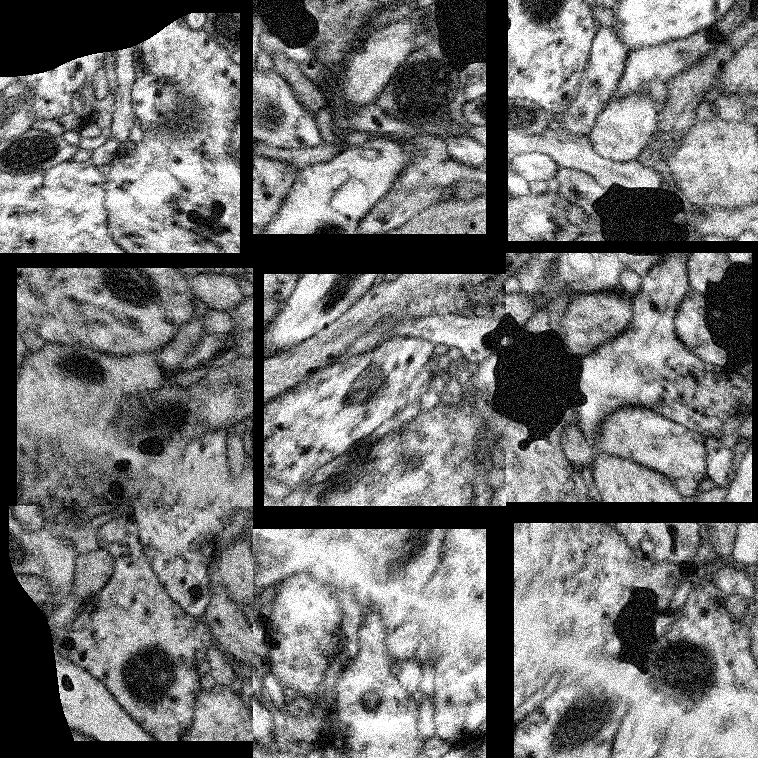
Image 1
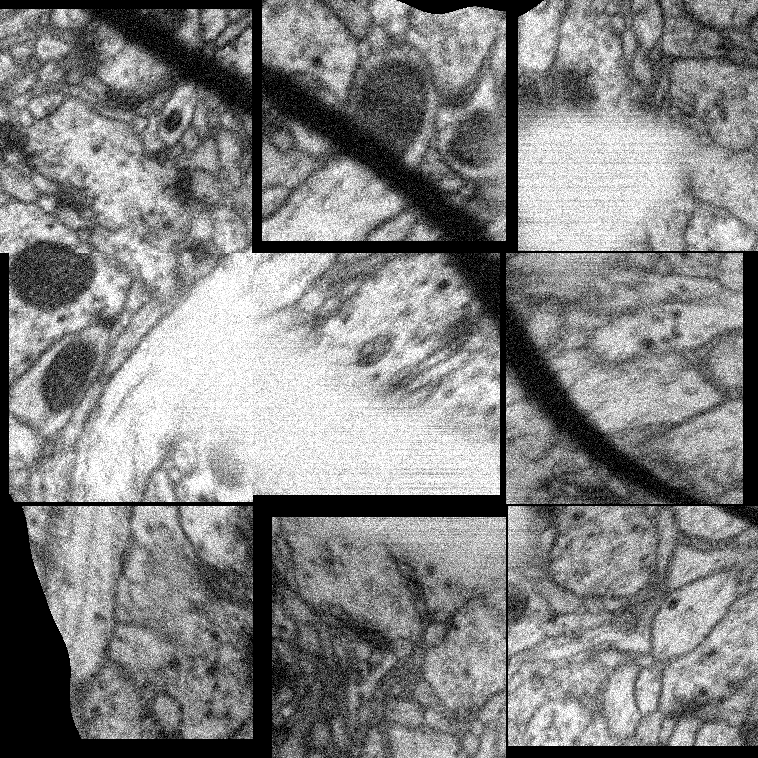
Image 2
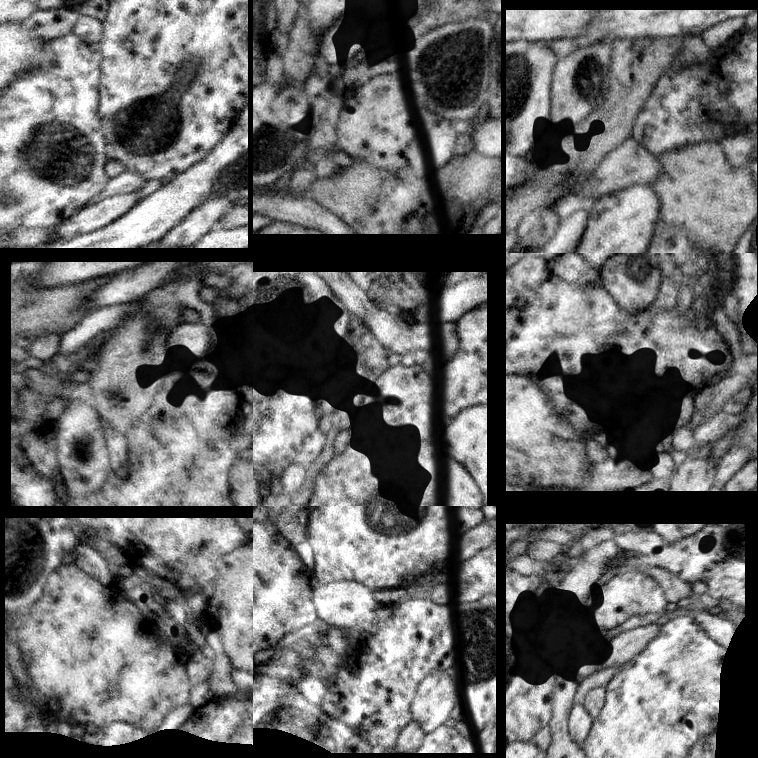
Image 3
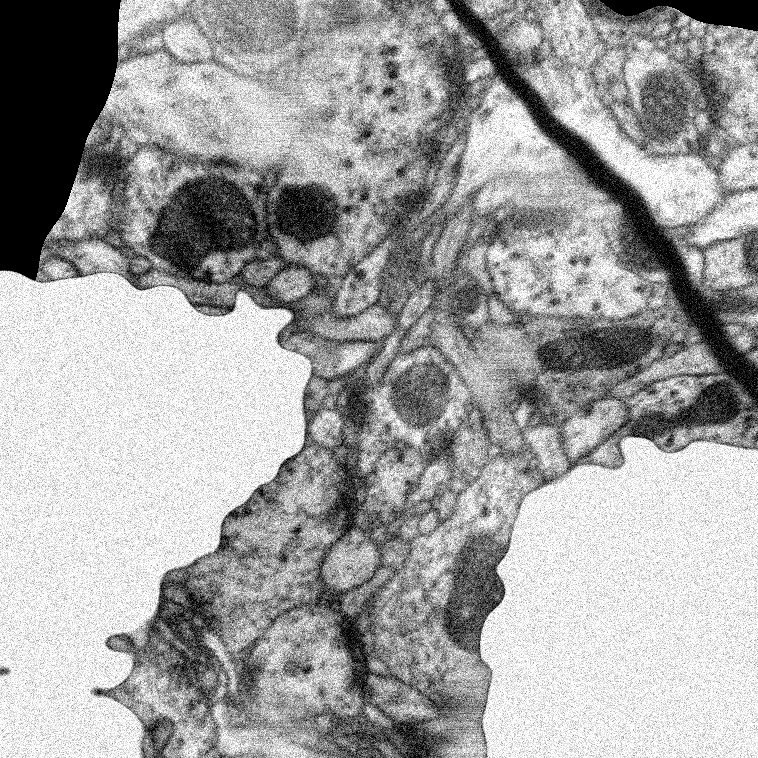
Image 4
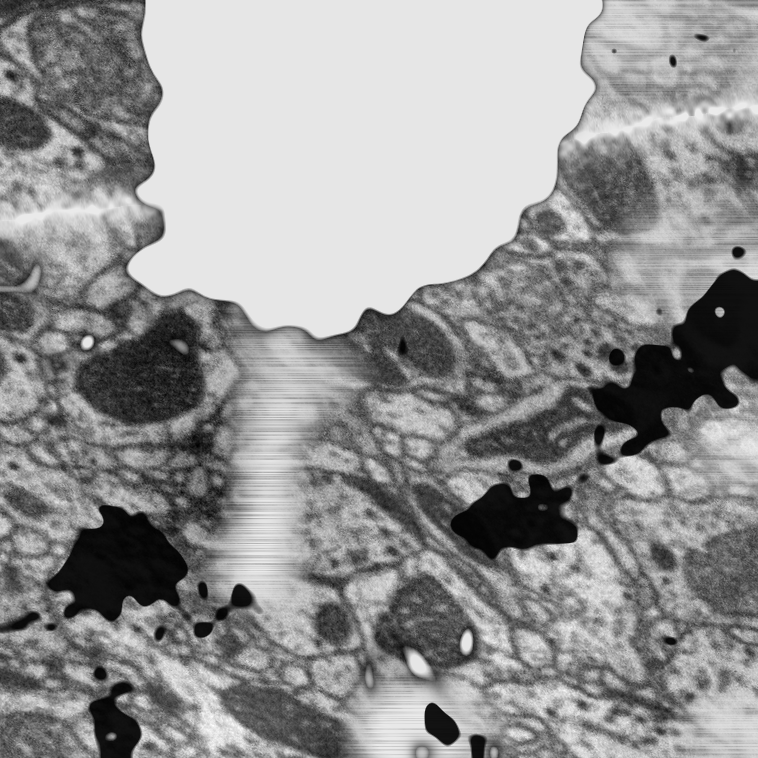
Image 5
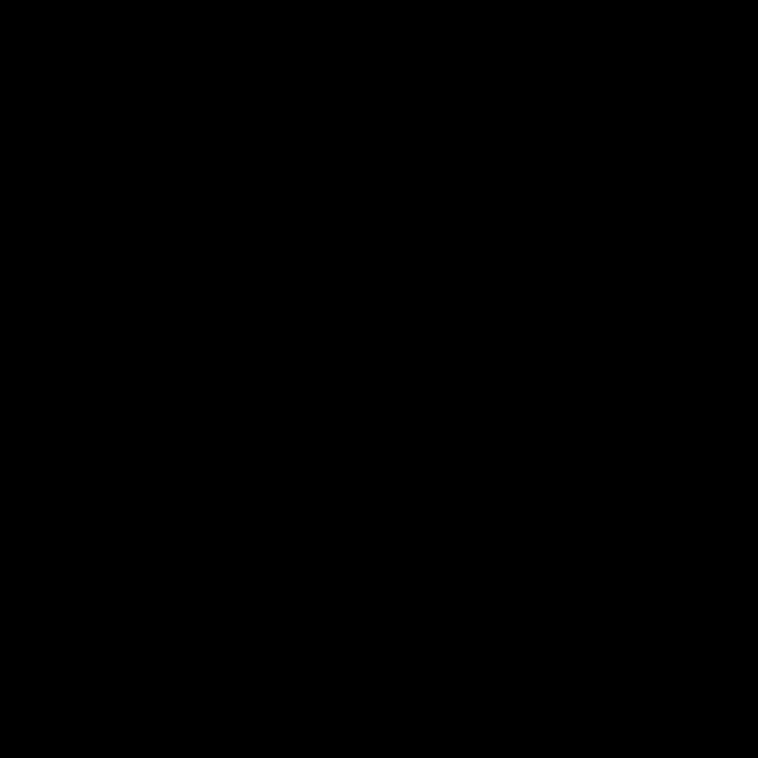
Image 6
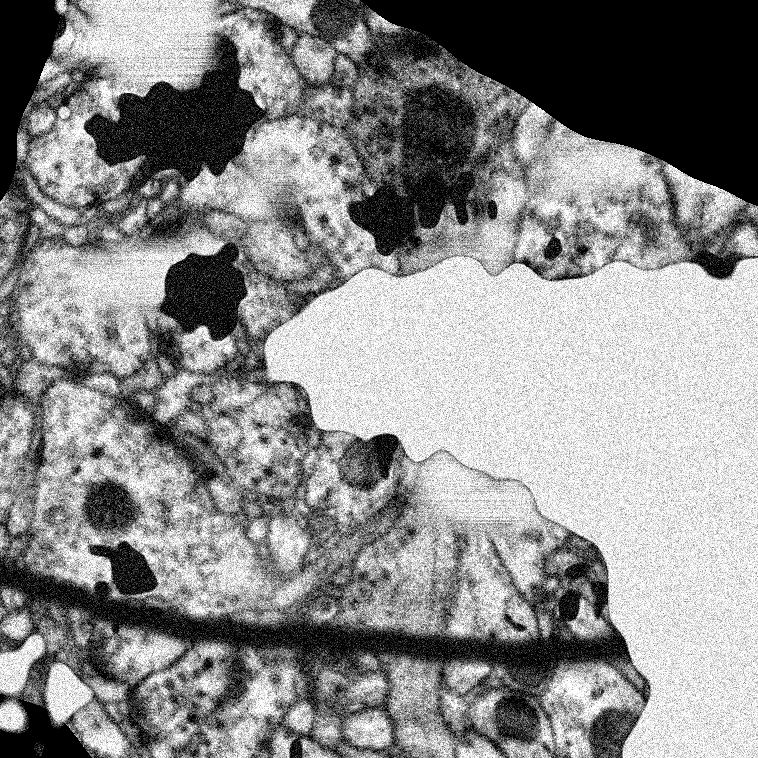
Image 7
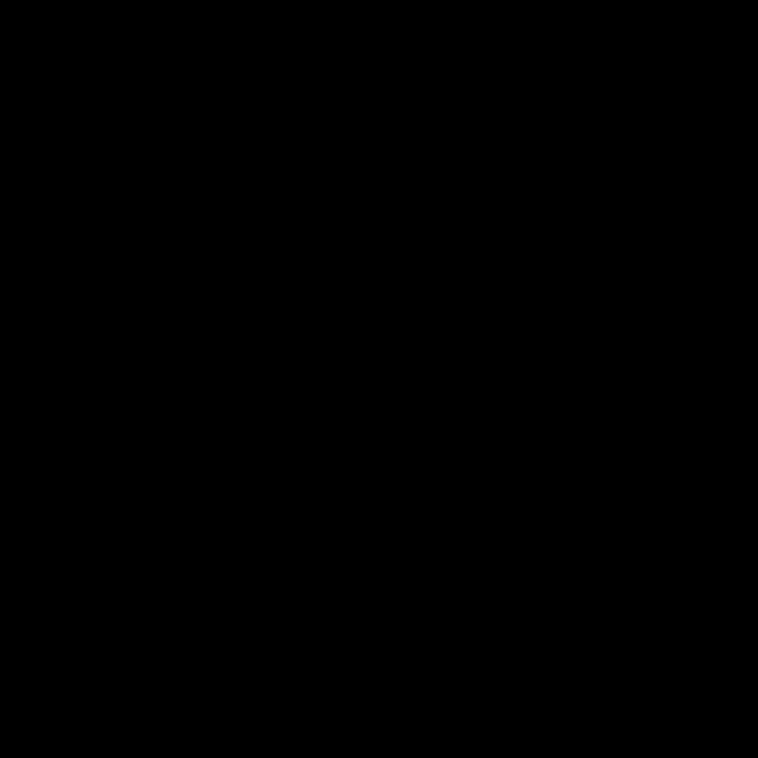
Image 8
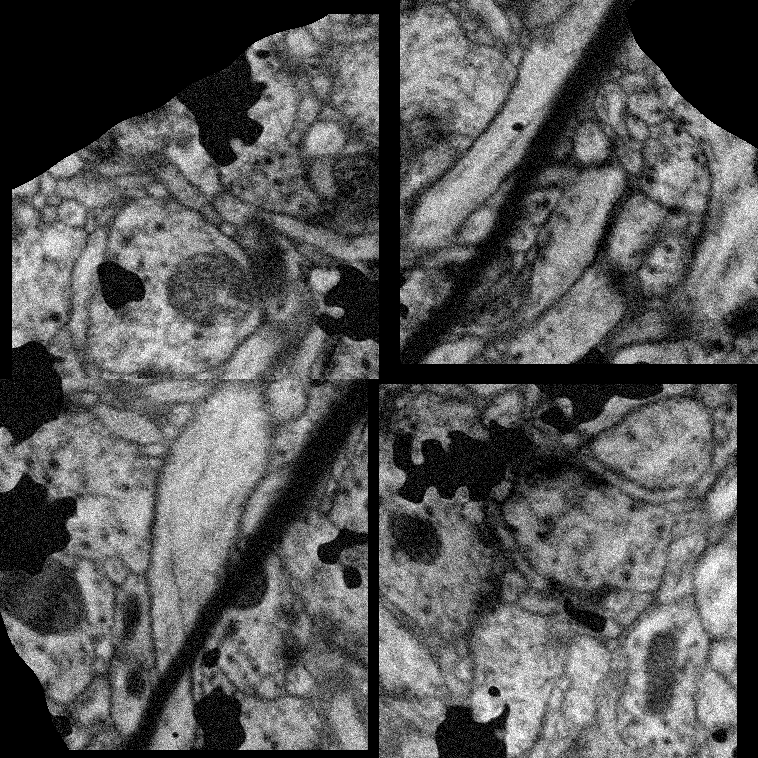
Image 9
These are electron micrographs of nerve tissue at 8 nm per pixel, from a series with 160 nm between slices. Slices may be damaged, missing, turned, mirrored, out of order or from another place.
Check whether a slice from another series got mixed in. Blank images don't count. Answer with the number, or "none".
5

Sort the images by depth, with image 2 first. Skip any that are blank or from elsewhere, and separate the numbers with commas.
2, 9, 1, 7, 3, 4

